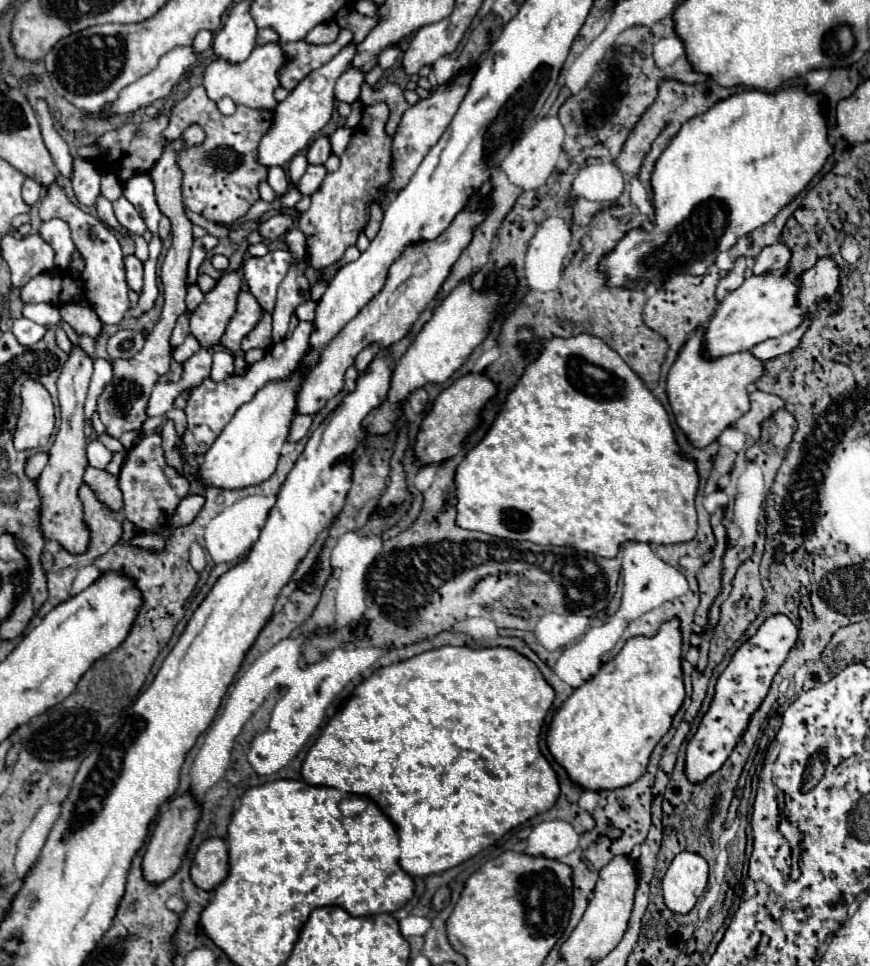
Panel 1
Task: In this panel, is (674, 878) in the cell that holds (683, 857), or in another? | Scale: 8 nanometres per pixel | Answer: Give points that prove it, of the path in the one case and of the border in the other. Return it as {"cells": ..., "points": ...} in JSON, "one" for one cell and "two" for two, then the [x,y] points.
{"cells":"one","points":[[677,868]]}

